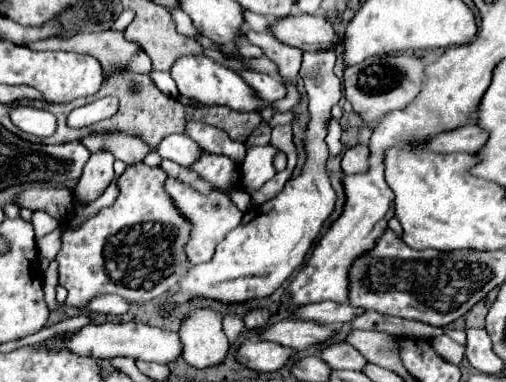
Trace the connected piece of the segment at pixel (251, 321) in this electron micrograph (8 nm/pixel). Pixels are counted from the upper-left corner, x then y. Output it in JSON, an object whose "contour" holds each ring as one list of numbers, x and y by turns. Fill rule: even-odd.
{"contour":[[253,308,253,310,247,310,245,312,245,328,249,330,257,330,257,328,263,328,269,320,269,312,265,308]]}

